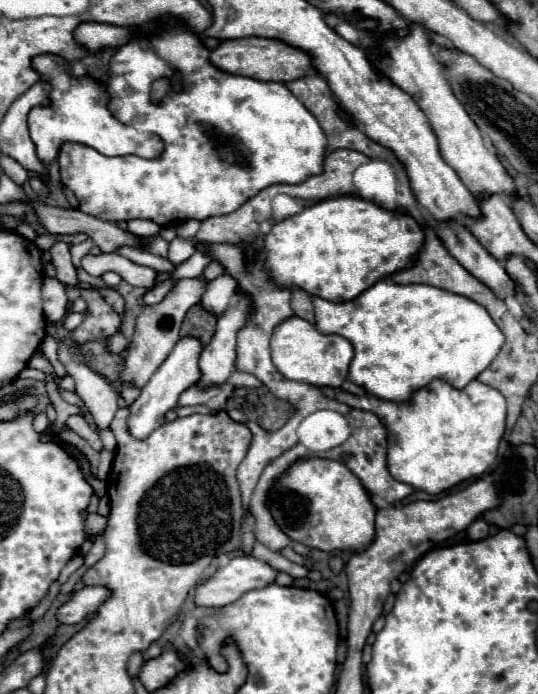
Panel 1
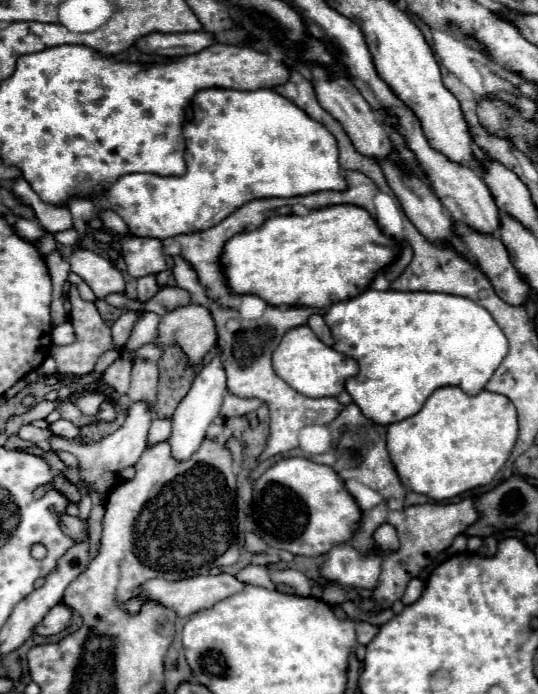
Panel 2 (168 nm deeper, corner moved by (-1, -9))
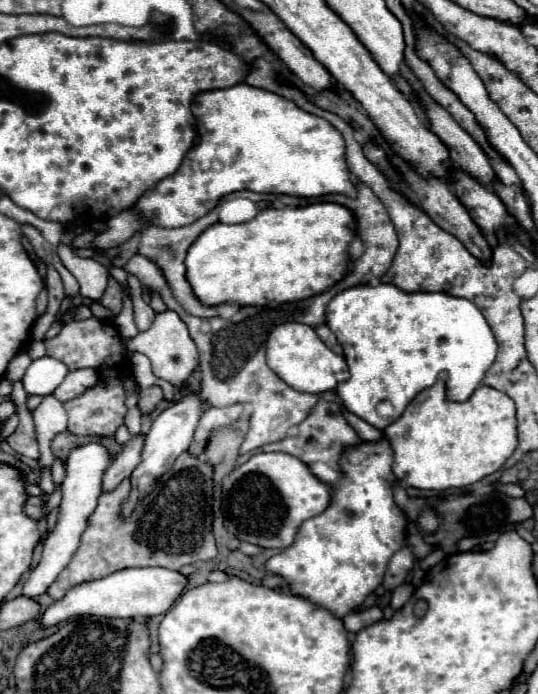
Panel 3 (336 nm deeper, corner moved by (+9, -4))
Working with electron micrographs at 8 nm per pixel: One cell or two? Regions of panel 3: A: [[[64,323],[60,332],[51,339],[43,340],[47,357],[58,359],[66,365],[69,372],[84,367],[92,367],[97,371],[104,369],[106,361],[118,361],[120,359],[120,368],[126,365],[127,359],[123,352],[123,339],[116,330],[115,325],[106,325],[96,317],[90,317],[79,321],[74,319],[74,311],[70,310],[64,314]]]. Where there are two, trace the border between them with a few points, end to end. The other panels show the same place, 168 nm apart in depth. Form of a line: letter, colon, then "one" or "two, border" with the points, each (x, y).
A: one

